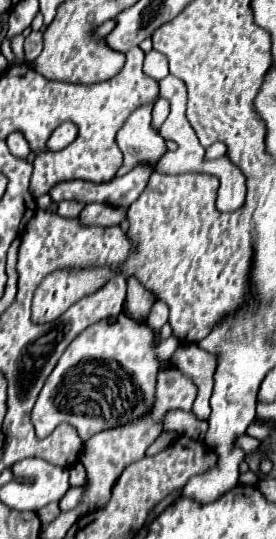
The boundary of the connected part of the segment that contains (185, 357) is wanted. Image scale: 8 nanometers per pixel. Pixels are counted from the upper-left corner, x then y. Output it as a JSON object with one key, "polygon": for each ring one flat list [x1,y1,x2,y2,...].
{"polygon":[[180,344,170,364,194,382,194,386,198,388,198,396,194,400,192,412,196,414,198,420,208,420,210,416,208,402,214,386,212,376,216,370,216,358,210,352,202,350,198,344]]}

